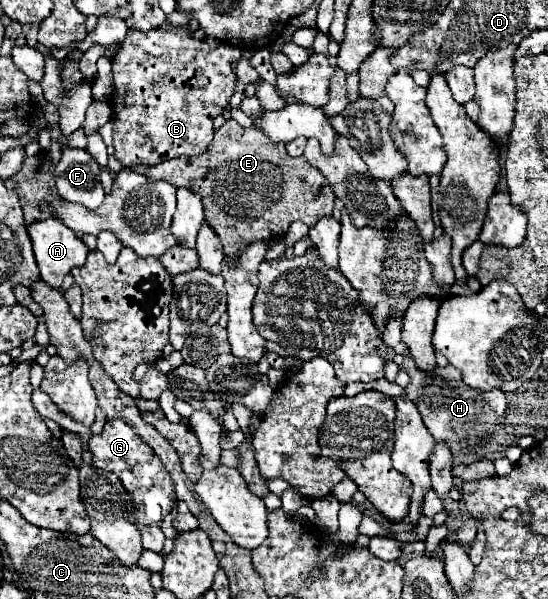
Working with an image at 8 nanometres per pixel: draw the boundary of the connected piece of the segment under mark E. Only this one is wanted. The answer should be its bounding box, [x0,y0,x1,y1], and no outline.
[134,120,334,260]

